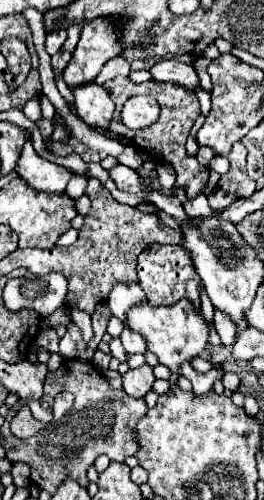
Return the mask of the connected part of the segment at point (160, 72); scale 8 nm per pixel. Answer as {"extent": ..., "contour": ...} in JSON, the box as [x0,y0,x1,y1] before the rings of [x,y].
{"extent":[150,59,200,93],"contour":[[[160,59],[150,69],[154,81],[170,81],[176,85],[182,85],[186,91],[196,93],[200,87],[200,77],[192,65],[186,65],[176,59]]]}

